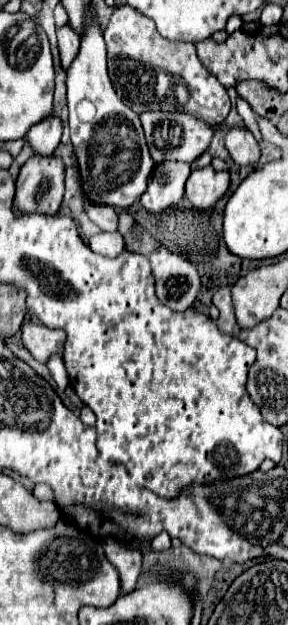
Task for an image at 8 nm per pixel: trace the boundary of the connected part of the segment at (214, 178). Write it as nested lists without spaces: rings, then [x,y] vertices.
[[[212,167],[194,169],[186,181],[186,199],[196,209],[208,209],[226,193],[228,185],[228,171],[214,171]]]

